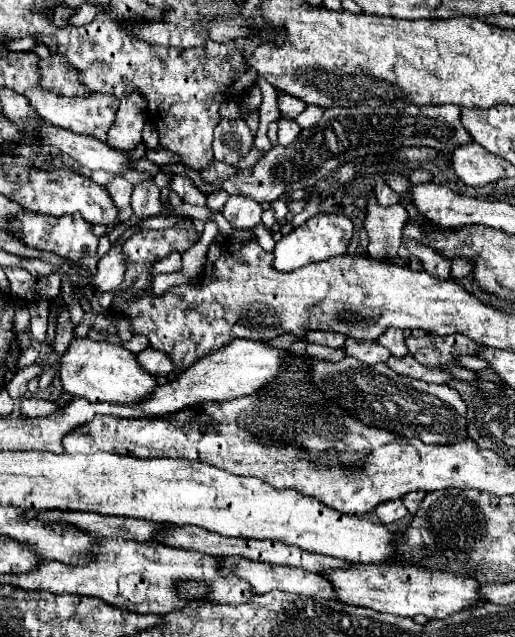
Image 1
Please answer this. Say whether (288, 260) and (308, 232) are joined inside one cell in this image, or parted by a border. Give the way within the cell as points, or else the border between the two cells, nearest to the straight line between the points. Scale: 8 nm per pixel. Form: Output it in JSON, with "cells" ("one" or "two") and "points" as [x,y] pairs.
{"cells":"one","points":[[298,246]]}

